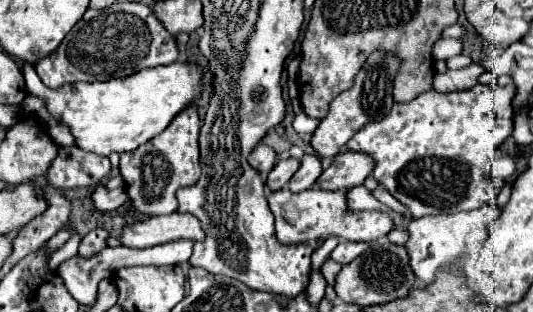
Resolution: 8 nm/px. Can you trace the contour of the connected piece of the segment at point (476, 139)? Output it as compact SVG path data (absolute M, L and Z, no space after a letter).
M476 84L470 90L462 92L446 92L440 94L436 90L428 90L418 98L402 104L394 104L390 114L382 120L368 122L362 126L352 140L348 140L346 148L352 152L368 154L374 160L372 176L410 212L412 218L422 218L428 214L456 214L462 210L476 210L482 204L494 200L500 192L498 186L492 184L492 160L488 148L492 146L492 154L496 154L500 142L512 134L512 100L516 96L516 86L498 86L498 84Z

